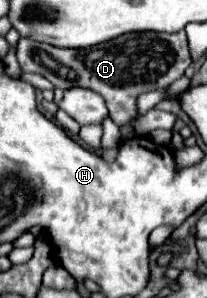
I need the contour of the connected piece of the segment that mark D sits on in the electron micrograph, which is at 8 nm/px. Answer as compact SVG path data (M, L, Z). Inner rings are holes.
M178 31L178 33L126 33L124 37L116 37L112 41L106 41L104 45L94 45L88 49L58 49L54 45L46 45L34 39L20 39L18 47L16 47L16 57L18 63L22 67L22 71L28 73L38 73L42 77L46 77L54 87L60 89L72 89L72 87L84 87L84 89L94 89L96 93L100 93L110 109L110 119L116 125L124 125L130 123L132 119L136 119L136 99L142 93L148 91L156 91L156 89L166 89L170 83L174 83L176 79L180 79L184 75L184 71L190 67L190 53L188 53L188 41L186 41L186 33Z

